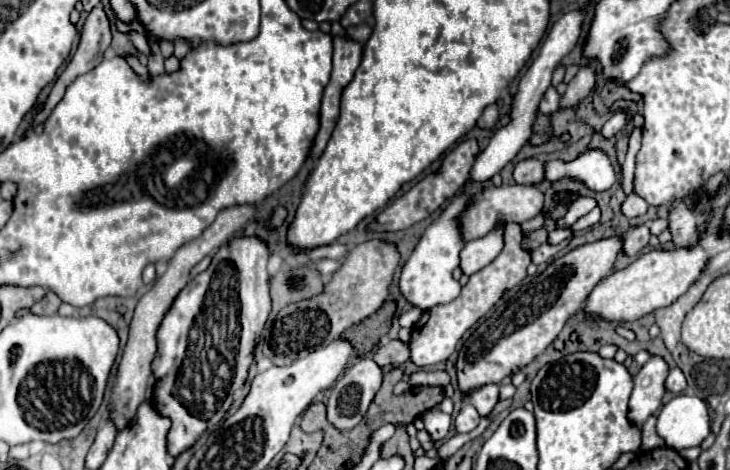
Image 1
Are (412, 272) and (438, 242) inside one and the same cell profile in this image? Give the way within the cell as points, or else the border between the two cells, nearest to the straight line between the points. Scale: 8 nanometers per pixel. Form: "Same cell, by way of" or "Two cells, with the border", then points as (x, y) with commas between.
Same cell, by way of (436, 242)

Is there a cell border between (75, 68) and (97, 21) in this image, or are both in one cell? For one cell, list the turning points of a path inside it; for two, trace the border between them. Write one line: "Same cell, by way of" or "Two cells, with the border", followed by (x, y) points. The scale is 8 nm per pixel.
Same cell, by way of (92, 46)

